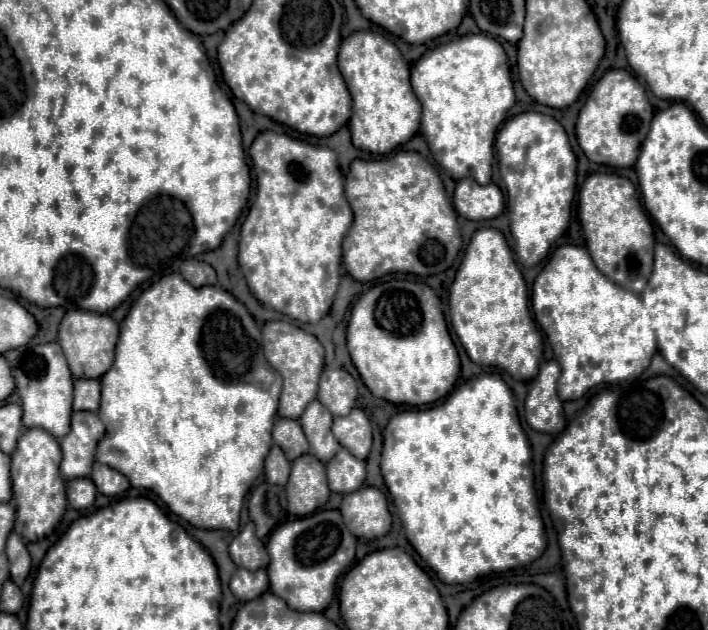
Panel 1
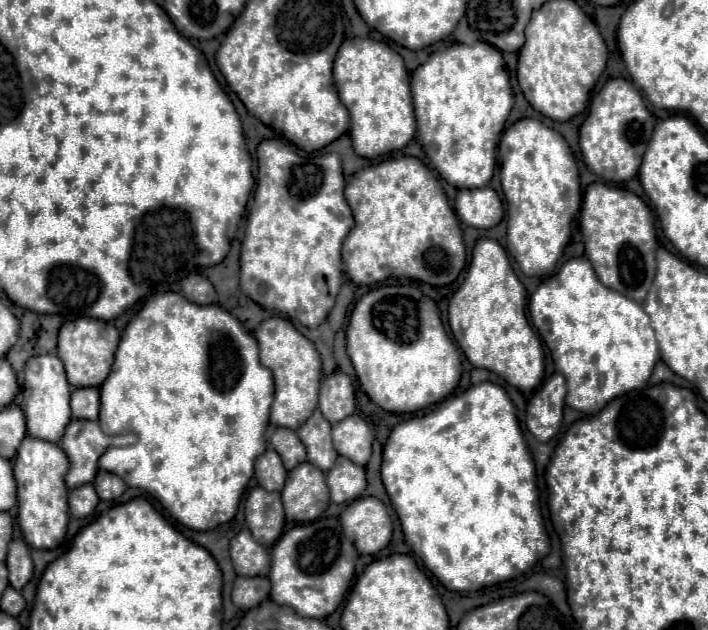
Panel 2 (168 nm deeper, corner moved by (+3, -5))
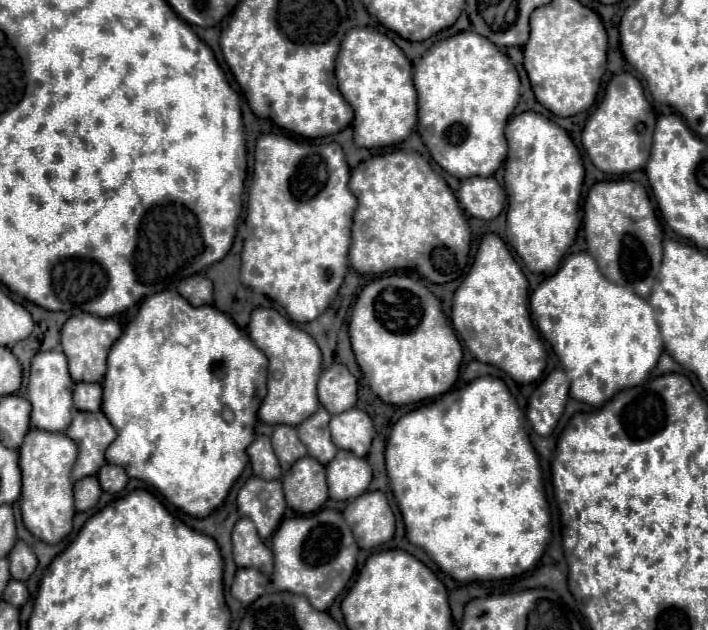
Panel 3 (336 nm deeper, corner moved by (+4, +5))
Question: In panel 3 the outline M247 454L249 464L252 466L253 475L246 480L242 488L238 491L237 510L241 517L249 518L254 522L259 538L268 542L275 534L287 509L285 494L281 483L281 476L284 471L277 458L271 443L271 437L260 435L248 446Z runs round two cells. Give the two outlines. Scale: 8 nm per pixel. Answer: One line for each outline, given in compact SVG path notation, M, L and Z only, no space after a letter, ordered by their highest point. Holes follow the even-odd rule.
M260 435L248 446L247 454L253 475L265 480L281 479L284 471L271 443L271 437Z
M252 475L237 494L239 515L254 522L259 538L268 542L287 509L281 479L269 481Z

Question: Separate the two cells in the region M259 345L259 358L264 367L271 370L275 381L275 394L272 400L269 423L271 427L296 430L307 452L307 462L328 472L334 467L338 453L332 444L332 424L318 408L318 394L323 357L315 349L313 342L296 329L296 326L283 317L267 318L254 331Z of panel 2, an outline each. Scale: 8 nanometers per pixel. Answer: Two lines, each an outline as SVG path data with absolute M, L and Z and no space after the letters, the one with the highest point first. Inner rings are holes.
M283 317L267 318L254 331L256 343L259 345L259 358L264 367L271 370L275 381L275 394L272 400L269 423L271 427L298 430L315 407L318 407L323 357L315 349L313 342L296 329L296 326Z
M315 407L310 418L296 431L307 452L306 461L323 473L331 470L338 453L332 444L332 424L323 416L320 409Z

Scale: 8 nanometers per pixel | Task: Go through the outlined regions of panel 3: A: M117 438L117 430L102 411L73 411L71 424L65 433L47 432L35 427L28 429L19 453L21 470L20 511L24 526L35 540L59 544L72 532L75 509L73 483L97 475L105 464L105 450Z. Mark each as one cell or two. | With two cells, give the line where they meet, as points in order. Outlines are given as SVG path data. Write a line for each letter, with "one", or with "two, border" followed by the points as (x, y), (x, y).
A: two, border (65, 432), (78, 451), (70, 472), (70, 477), (74, 481)

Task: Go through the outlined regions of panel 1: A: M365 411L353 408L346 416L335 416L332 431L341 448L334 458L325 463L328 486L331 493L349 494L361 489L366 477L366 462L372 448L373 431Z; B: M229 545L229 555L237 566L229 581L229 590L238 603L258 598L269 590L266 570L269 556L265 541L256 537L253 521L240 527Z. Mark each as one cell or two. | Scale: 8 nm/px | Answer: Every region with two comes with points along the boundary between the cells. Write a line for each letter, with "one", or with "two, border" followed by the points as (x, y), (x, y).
A: two, border (341, 448), (345, 447), (359, 459), (364, 460)
B: two, border (237, 568), (243, 567), (249, 570), (256, 570), (263, 567), (265, 569)

